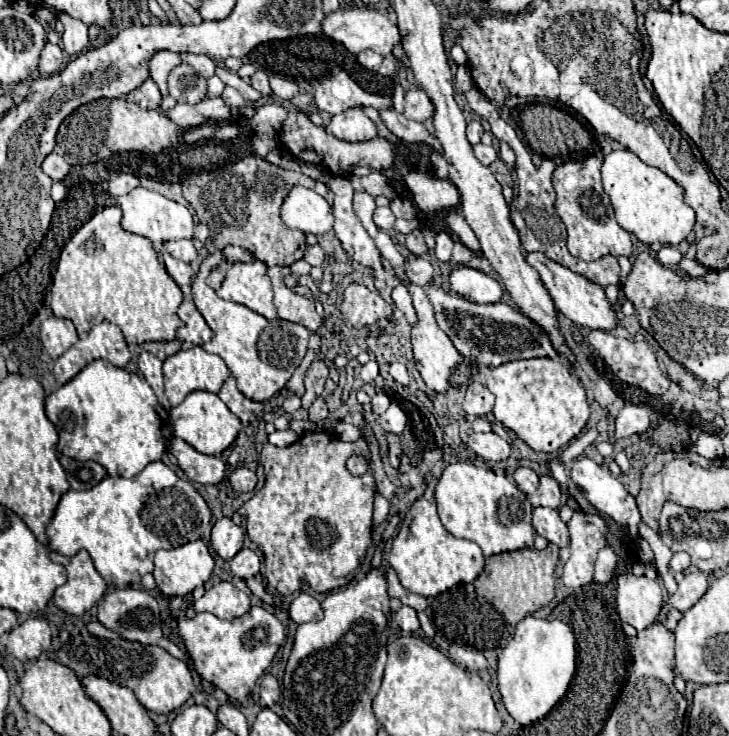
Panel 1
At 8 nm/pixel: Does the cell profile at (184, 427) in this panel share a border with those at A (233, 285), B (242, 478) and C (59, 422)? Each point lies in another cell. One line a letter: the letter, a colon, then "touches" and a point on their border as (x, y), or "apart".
A: apart
B: apart
C: touches (170, 422)

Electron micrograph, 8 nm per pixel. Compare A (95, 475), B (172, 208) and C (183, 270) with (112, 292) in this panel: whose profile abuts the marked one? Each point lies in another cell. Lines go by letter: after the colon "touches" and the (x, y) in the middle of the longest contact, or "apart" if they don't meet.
A: apart
B: touches (132, 232)
C: touches (167, 271)

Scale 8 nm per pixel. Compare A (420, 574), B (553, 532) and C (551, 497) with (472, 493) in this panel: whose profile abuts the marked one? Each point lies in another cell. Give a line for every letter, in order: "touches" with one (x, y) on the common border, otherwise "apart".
A: touches (453, 534)
B: touches (531, 521)
C: touches (530, 502)

